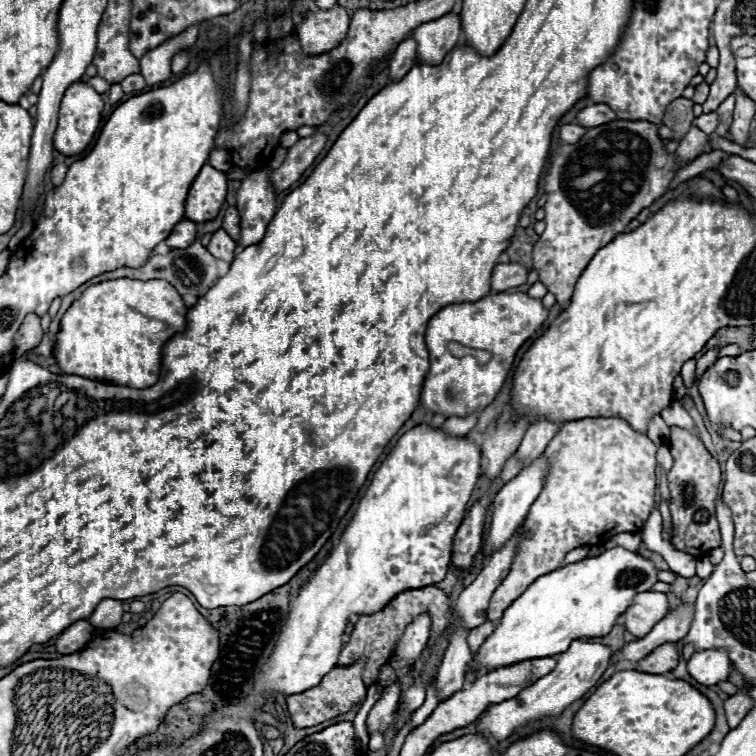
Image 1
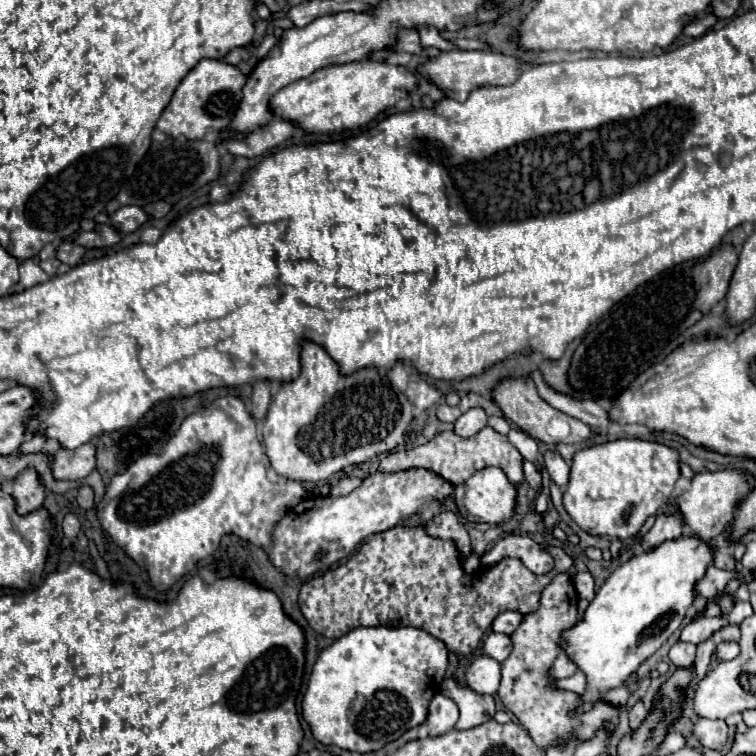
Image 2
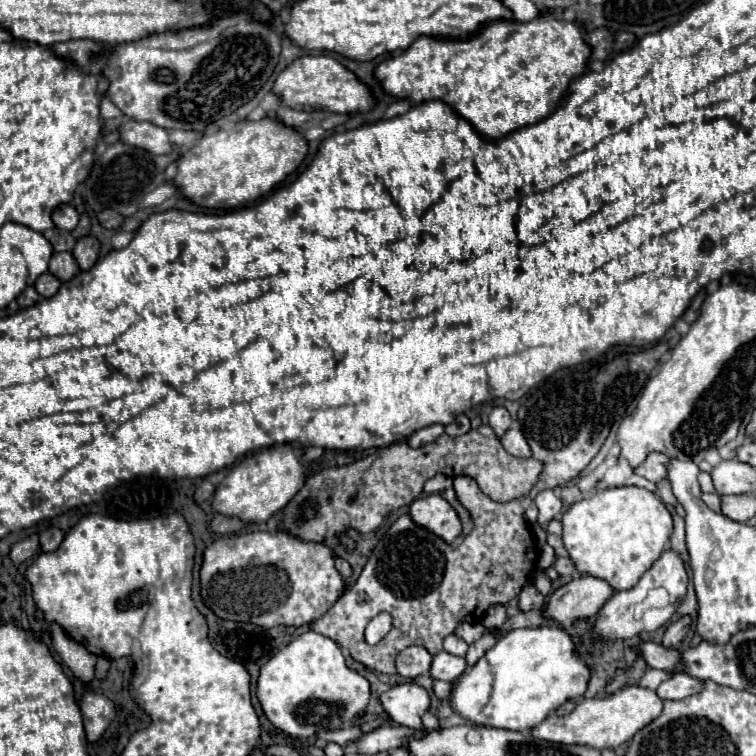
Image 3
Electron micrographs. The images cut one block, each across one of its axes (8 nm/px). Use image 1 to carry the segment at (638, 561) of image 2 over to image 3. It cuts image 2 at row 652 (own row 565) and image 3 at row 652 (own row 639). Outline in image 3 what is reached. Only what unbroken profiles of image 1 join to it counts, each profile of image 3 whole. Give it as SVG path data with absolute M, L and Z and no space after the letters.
M536 626L520 628L502 636L492 650L488 650L476 666L466 670L452 690L452 706L458 714L480 726L508 728L508 730L530 730L538 726L546 716L556 712L566 700L584 696L590 682L590 666L578 654L576 642L562 626Z

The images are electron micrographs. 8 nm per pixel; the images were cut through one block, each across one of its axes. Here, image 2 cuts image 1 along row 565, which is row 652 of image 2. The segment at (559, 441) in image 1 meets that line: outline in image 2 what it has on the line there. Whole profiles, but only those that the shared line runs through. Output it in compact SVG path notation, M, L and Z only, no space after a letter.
M558 574L542 592L540 608L532 614L526 614L522 624L512 634L514 650L512 654L502 662L502 684L498 690L498 696L508 712L512 712L518 722L528 730L530 738L540 750L548 750L550 746L560 746L568 742L570 738L576 738L580 742L592 740L596 736L596 728L604 728L608 720L616 720L616 726L620 722L620 710L610 702L596 702L592 710L572 716L576 708L582 706L582 698L570 690L556 688L552 682L554 678L548 676L548 670L552 668L556 656L562 652L564 644L564 632L568 628L574 628L578 622L576 614L578 604L578 592L574 588L570 574Z

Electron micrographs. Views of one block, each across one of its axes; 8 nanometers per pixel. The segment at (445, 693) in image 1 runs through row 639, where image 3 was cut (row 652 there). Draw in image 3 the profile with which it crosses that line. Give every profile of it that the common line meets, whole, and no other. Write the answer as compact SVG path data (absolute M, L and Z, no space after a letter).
M450 634L450 636L444 638L444 650L454 654L454 656L466 656L468 644L462 638L458 638L456 634Z

